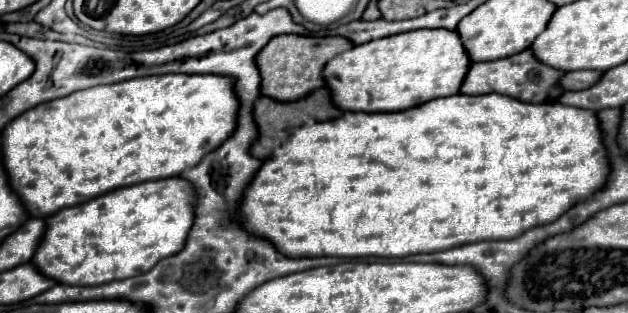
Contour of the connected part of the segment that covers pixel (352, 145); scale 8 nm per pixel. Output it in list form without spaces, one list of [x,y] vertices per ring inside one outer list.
[[[454,94],[444,98],[428,100],[420,106],[402,110],[402,112],[388,112],[388,114],[366,114],[366,112],[344,112],[340,118],[304,124],[298,128],[290,138],[286,138],[280,148],[264,160],[262,168],[256,172],[254,180],[244,192],[242,202],[242,220],[248,230],[256,236],[268,238],[282,254],[292,258],[298,256],[340,256],[340,258],[404,258],[412,254],[424,252],[438,252],[448,250],[454,246],[482,242],[482,240],[512,240],[524,234],[528,228],[552,224],[564,212],[568,212],[574,204],[588,200],[604,182],[608,182],[610,172],[608,150],[602,144],[602,128],[596,112],[574,108],[562,102],[544,102],[544,104],[528,104],[504,94],[480,94],[480,96],[466,96]]]

